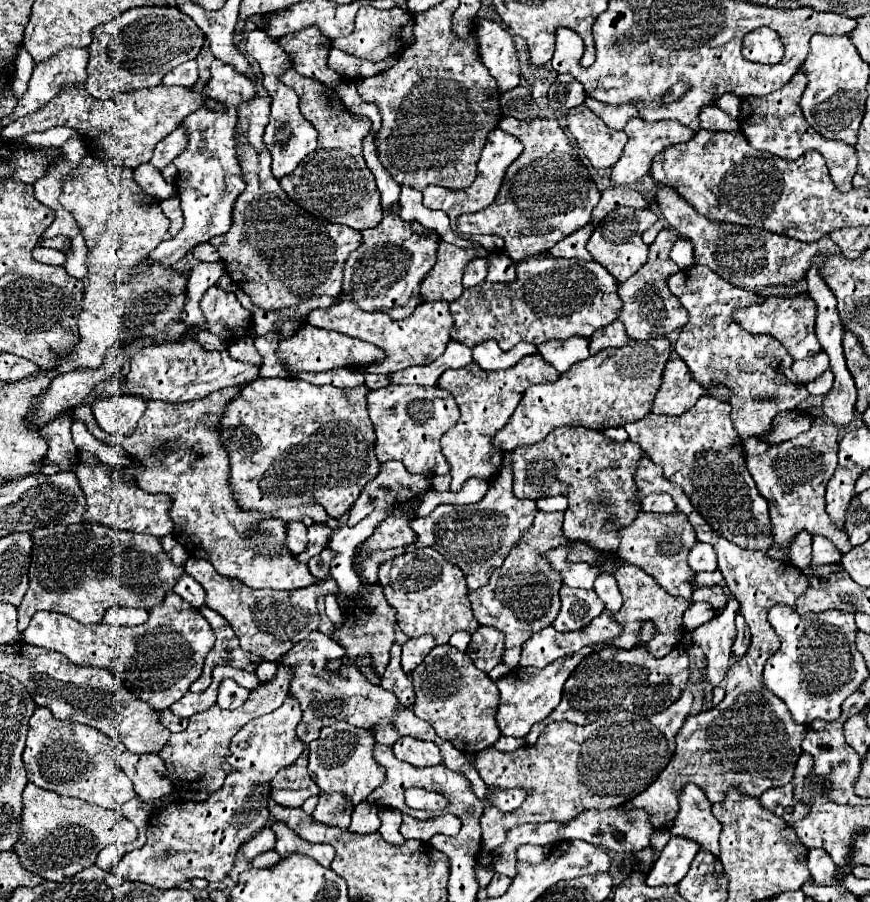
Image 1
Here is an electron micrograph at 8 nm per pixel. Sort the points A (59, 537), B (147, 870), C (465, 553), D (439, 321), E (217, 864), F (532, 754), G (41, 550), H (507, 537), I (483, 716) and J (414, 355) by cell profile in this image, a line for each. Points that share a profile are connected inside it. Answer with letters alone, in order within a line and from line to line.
A G
B E
C H
D J
F
I

